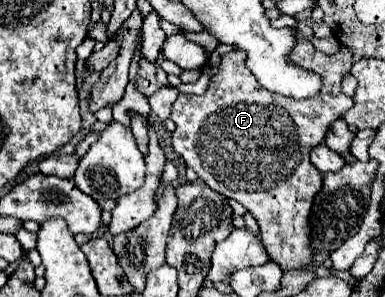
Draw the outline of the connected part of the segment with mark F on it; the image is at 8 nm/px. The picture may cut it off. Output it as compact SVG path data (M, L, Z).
M300 39L300 43L296 43L296 51L292 51L292 63L300 63L300 67L304 67L306 71L318 73L318 75L322 77L320 95L316 95L316 97L312 97L312 99L288 99L288 97L284 97L284 95L276 95L276 93L266 91L264 87L258 85L258 81L254 79L252 71L248 71L244 51L232 49L232 51L228 51L228 53L222 55L220 69L218 69L218 73L216 73L214 77L210 77L210 85L208 85L208 89L206 89L204 95L184 95L184 93L180 93L180 95L176 97L176 101L174 101L174 105L172 105L172 121L176 123L176 131L172 133L172 147L174 147L174 151L176 151L178 155L182 155L182 159L186 161L186 165L188 165L190 169L194 169L194 171L198 173L198 177L200 177L210 189L218 191L218 193L224 195L224 197L232 197L232 199L240 201L240 203L256 217L258 227L260 227L260 239L262 239L262 243L264 243L264 247L266 247L270 259L274 259L282 269L302 269L302 267L308 267L308 265L312 263L312 249L310 249L310 245L308 245L308 217L310 217L312 197L314 197L314 195L320 191L320 187L322 187L322 175L320 175L320 171L310 163L308 153L310 153L310 149L314 149L316 145L322 143L322 139L326 137L328 127L330 127L336 119L340 119L342 113L344 113L348 107L352 107L352 97L348 97L348 95L342 93L342 79L344 79L344 75L350 73L352 63L354 63L354 61L352 61L352 51L348 51L348 47L342 47L342 45L340 45L340 49L338 49L336 55L326 55L326 53L316 51L308 39Z

